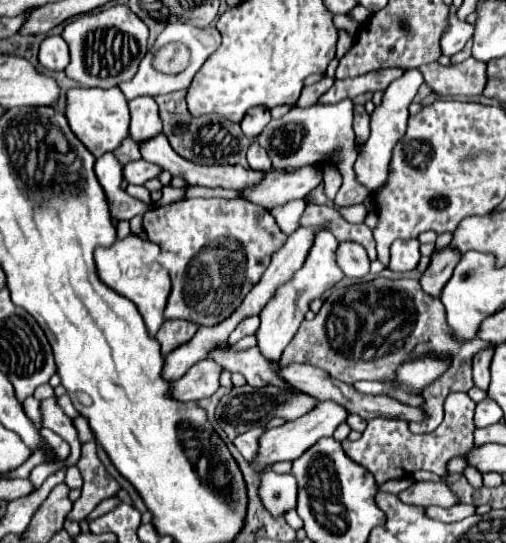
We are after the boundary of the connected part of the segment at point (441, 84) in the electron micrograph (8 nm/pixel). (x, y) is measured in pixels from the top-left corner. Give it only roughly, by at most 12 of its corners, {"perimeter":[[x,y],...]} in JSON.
{"perimeter":[[428,63],[424,81],[438,95],[480,95],[486,63]]}

